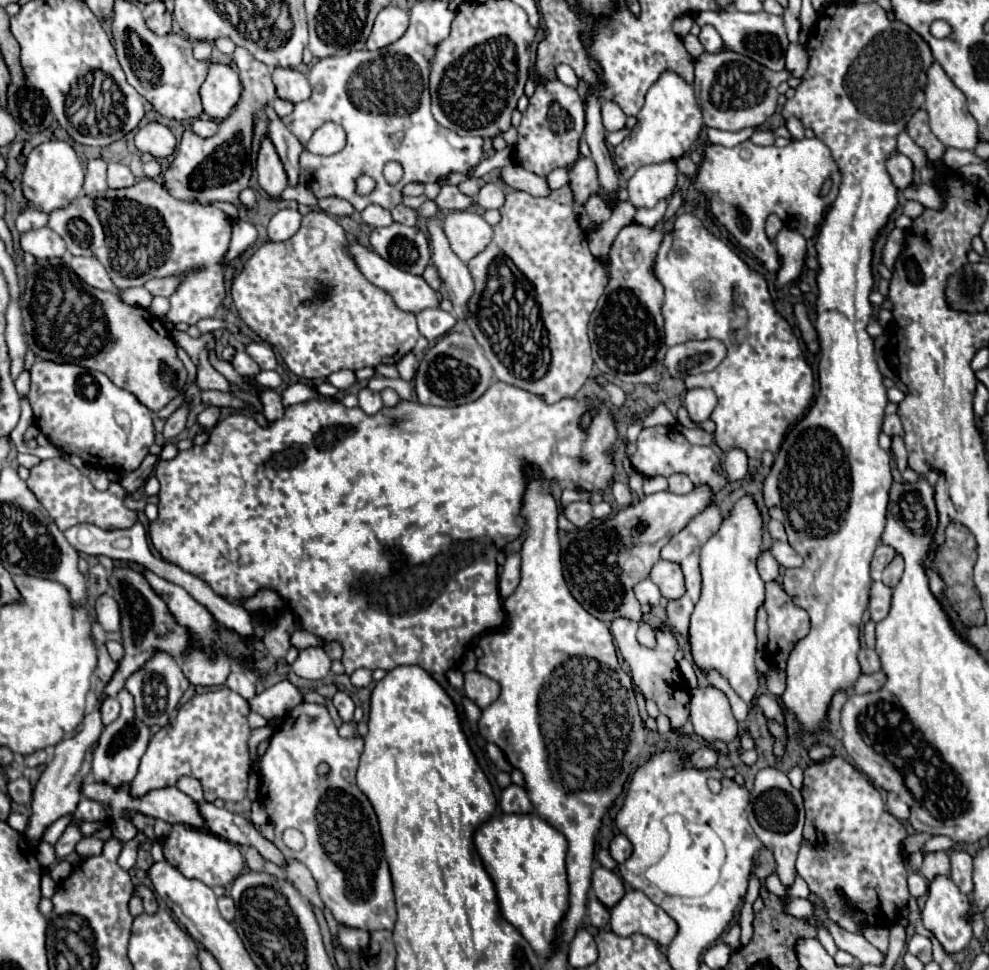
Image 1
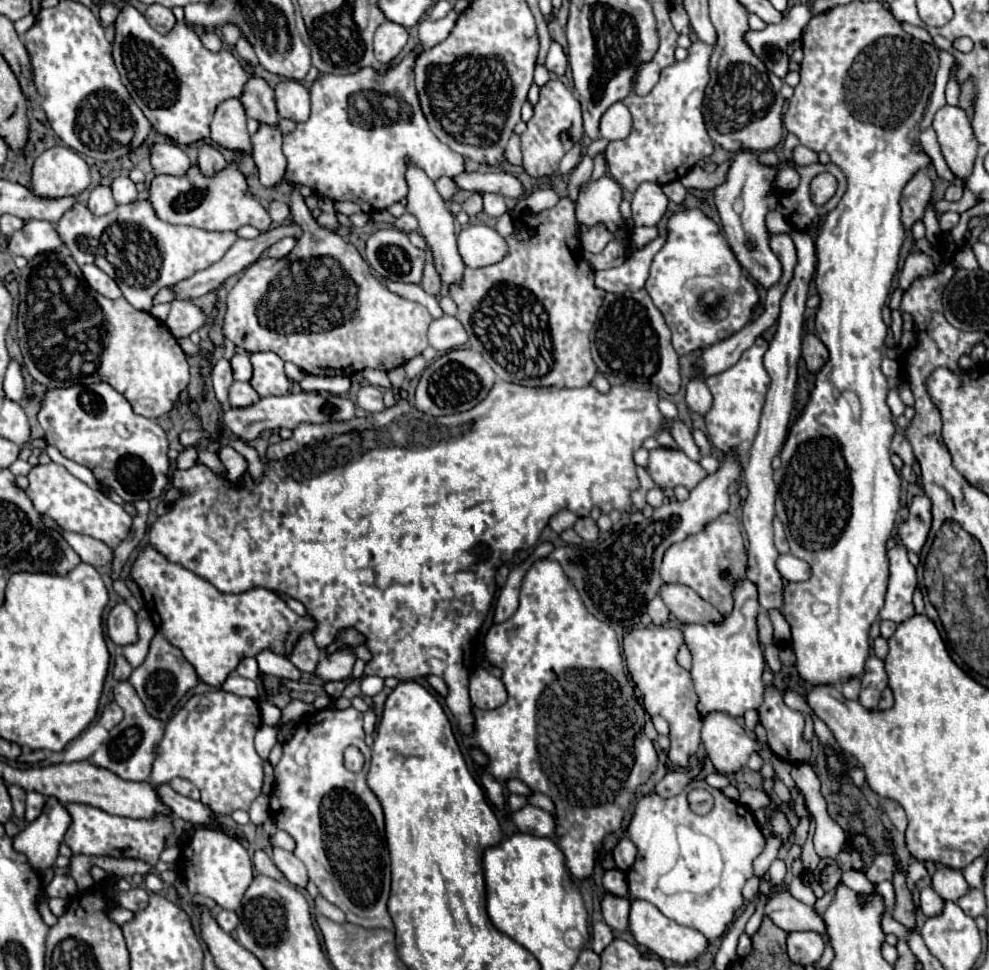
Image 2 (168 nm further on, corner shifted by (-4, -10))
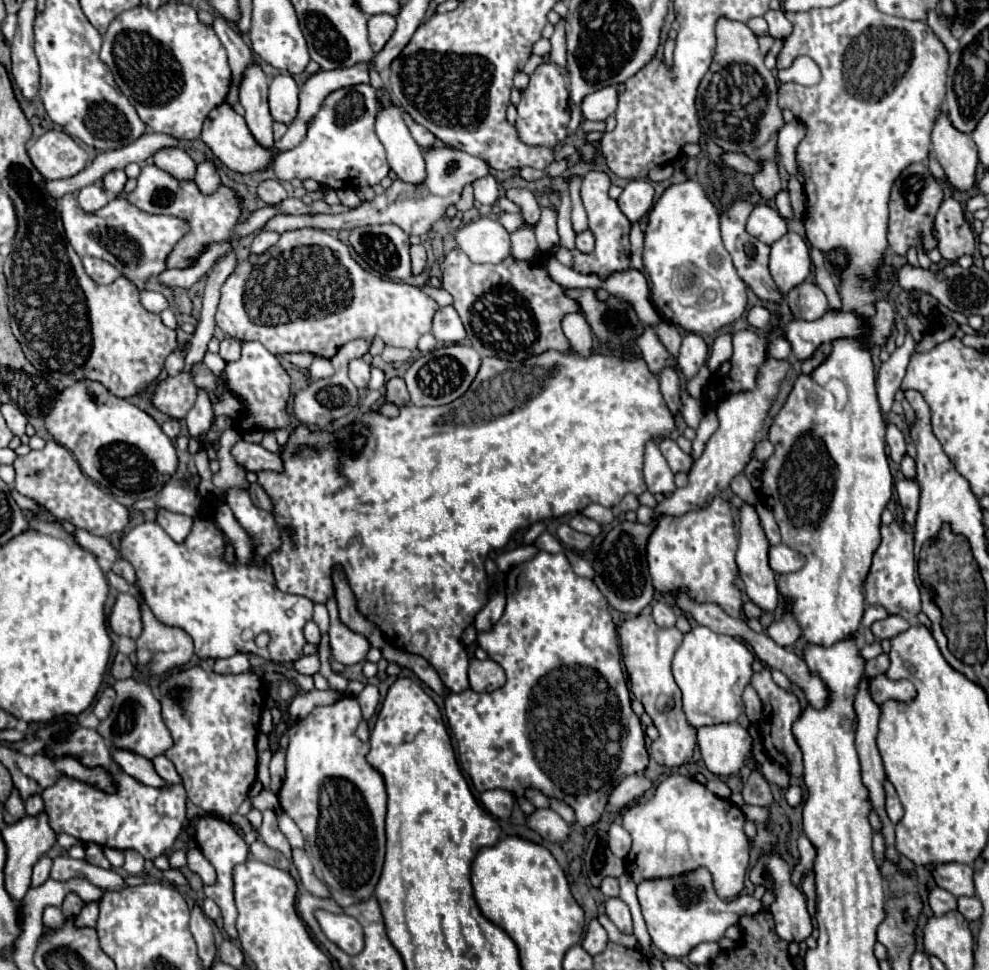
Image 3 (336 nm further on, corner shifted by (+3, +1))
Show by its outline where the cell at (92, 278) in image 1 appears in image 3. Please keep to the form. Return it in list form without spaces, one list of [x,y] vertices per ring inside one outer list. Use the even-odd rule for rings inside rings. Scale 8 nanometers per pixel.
[[[83,257],[83,267],[85,267],[87,275],[99,285],[111,285],[119,277],[119,273],[113,265],[109,265],[107,261],[95,259],[95,257]]]

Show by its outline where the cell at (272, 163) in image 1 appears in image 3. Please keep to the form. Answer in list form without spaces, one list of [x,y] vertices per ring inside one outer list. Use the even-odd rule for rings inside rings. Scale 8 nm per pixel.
[[[255,63],[245,71],[245,77],[239,85],[241,105],[245,107],[245,121],[261,147],[273,147],[273,131],[271,131],[271,111],[267,105],[267,79],[261,67]]]

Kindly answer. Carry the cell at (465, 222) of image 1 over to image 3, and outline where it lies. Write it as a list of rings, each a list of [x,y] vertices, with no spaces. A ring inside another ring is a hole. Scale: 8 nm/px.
[[[479,217],[465,223],[459,227],[455,241],[473,263],[499,263],[511,253],[509,233],[491,217]]]

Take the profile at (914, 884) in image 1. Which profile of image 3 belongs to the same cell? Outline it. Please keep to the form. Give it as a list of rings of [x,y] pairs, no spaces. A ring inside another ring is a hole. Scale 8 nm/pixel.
[[[941,887],[931,889],[927,901],[929,901],[929,907],[933,909],[935,915],[945,915],[947,911],[953,911],[957,907],[957,897]]]

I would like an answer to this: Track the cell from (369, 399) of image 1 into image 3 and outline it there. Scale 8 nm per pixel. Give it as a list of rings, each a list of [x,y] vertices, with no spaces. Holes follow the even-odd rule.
[[[353,359],[349,363],[349,379],[353,381],[353,385],[359,391],[367,389],[367,385],[369,385],[369,371],[371,371],[371,367],[367,365],[365,359]]]

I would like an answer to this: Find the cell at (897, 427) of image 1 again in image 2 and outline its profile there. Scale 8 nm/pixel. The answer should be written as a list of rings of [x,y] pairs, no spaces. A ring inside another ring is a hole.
[[[896,434],[896,436],[892,438],[892,452],[898,454],[904,464],[912,464],[912,462],[914,462],[912,446],[910,446],[910,442],[906,440],[906,436],[902,436],[902,434]]]

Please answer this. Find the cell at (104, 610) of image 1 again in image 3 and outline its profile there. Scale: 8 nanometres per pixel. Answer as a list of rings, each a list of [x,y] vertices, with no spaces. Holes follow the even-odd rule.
[[[119,593],[111,609],[109,625],[117,635],[131,639],[137,639],[141,635],[141,611],[137,599],[131,593]]]

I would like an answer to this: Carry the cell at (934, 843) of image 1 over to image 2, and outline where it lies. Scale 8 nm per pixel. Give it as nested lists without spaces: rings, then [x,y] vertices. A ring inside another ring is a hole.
[[[912,862],[910,868],[908,868],[908,874],[906,874],[906,878],[908,878],[908,888],[912,890],[914,884],[916,884],[922,876],[926,876],[926,868],[924,868],[924,864],[922,864],[922,862]]]

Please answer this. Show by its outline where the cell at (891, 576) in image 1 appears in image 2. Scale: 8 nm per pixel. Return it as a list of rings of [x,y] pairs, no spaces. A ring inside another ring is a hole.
[[[896,544],[894,548],[888,550],[888,560],[890,560],[890,582],[886,602],[880,610],[880,620],[892,620],[896,624],[902,624],[904,620],[916,614],[912,604],[912,596],[916,590],[916,568],[910,564],[906,548],[902,544]]]

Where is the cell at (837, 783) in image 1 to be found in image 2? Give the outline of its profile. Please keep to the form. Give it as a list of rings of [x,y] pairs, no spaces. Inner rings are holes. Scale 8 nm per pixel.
[[[876,856],[870,870],[866,872],[866,876],[872,884],[876,884],[880,880],[892,880],[894,872],[896,872],[894,856]]]

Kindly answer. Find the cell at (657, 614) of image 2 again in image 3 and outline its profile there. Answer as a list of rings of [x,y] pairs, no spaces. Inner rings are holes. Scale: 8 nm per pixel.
[[[653,601],[653,619],[661,627],[673,627],[675,621],[677,621],[673,609],[667,603],[661,603],[661,601]]]

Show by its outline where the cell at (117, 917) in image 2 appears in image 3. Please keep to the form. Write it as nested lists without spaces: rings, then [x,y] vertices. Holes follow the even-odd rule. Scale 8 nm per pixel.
[[[99,901],[85,903],[83,909],[81,909],[81,913],[77,915],[77,925],[89,925],[89,927],[95,927],[97,917],[99,917]]]

